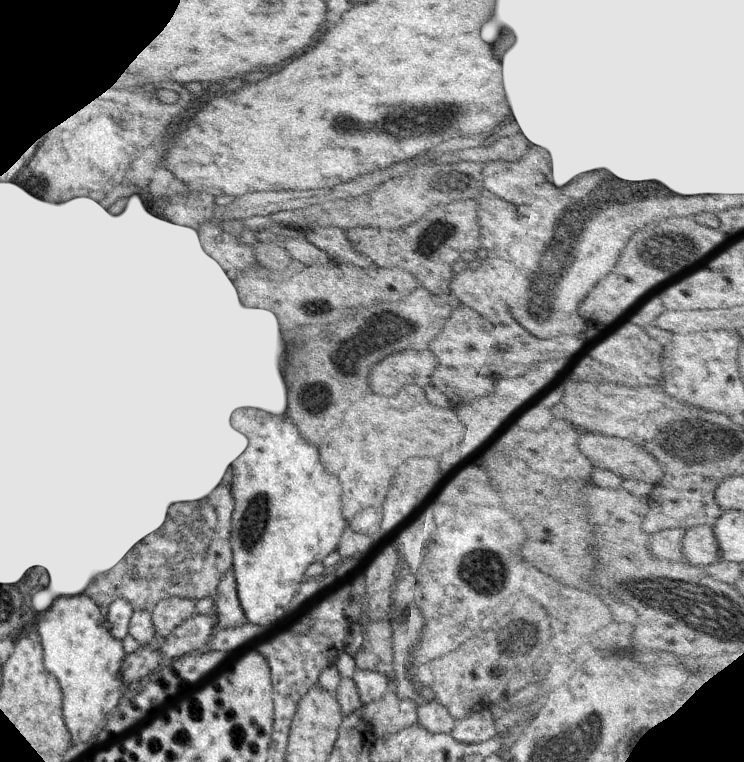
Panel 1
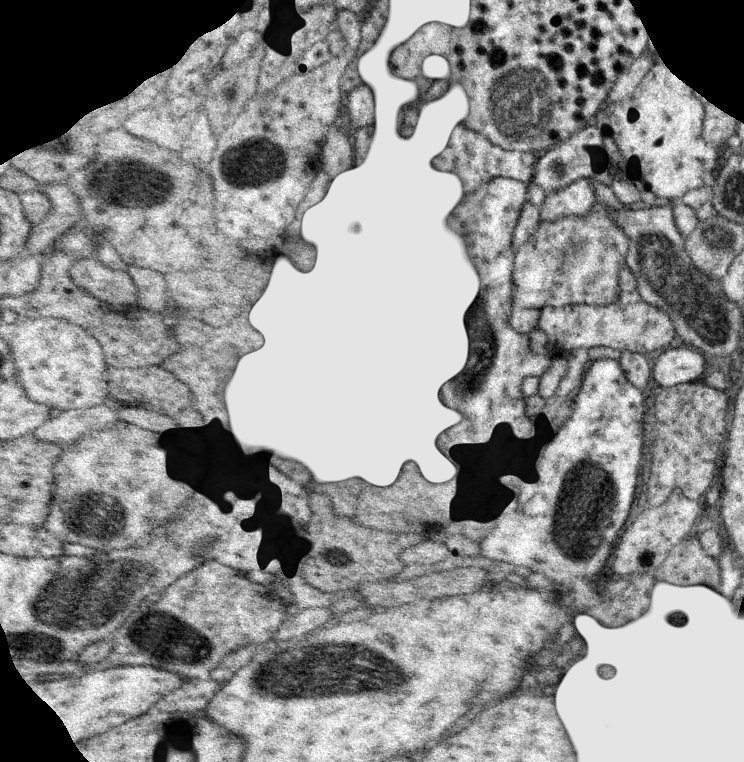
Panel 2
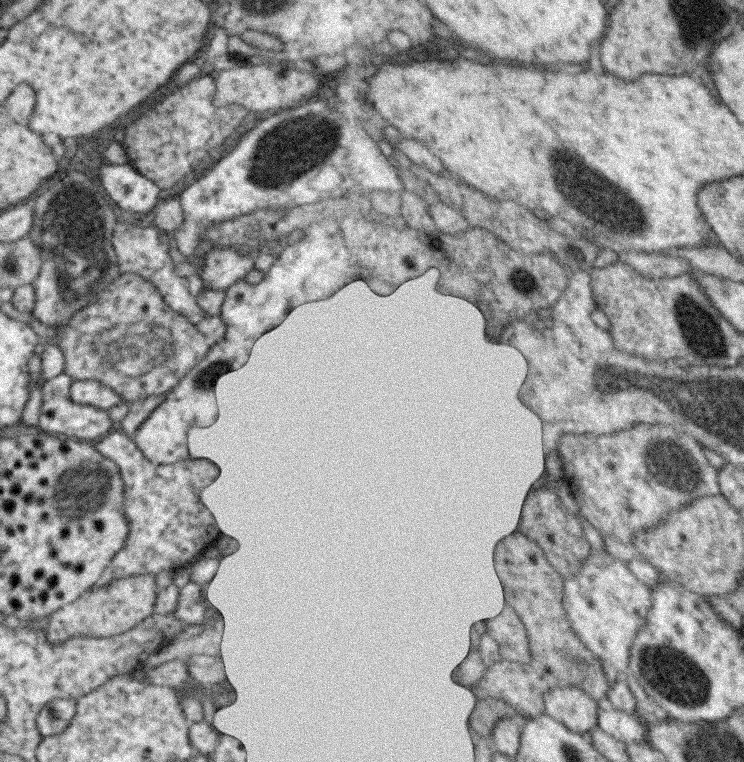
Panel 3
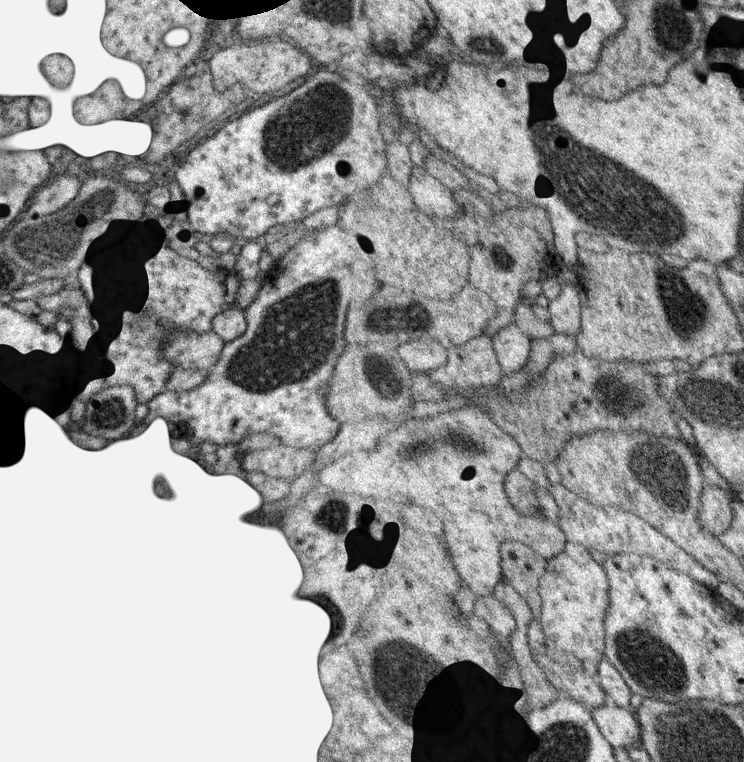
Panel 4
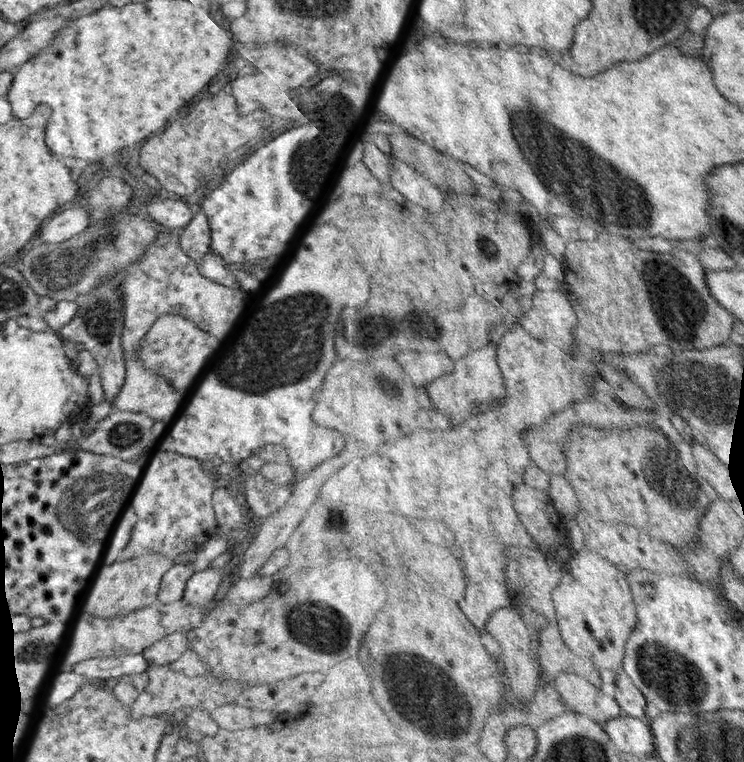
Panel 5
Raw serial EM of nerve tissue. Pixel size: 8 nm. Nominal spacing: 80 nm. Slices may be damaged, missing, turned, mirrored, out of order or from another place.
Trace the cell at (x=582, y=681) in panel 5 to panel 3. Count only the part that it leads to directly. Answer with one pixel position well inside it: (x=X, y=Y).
(x=571, y=706)

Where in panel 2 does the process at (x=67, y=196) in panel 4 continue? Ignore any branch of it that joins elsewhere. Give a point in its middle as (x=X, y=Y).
(x=737, y=281)

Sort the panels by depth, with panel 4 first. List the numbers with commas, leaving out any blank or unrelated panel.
4, 5, 2, 3, 1

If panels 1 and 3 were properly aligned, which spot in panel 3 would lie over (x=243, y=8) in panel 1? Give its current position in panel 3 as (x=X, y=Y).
(x=528, y=0)

